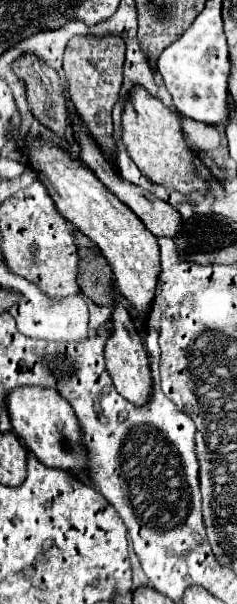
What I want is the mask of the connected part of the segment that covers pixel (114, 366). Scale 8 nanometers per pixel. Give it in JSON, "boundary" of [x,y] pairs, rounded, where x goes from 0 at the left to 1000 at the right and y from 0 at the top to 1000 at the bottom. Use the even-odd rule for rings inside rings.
{"boundary":[[[477,482],[485,492],[485,518],[477,518],[477,545],[460,551],[460,565],[443,575],[443,598],[451,598],[451,614],[485,634],[485,644],[511,657],[527,657],[544,667],[603,674],[629,664],[637,654],[637,611],[629,611],[629,591],[603,571],[595,555],[570,548],[570,538],[536,518],[536,512],[511,505],[511,488]]]}

